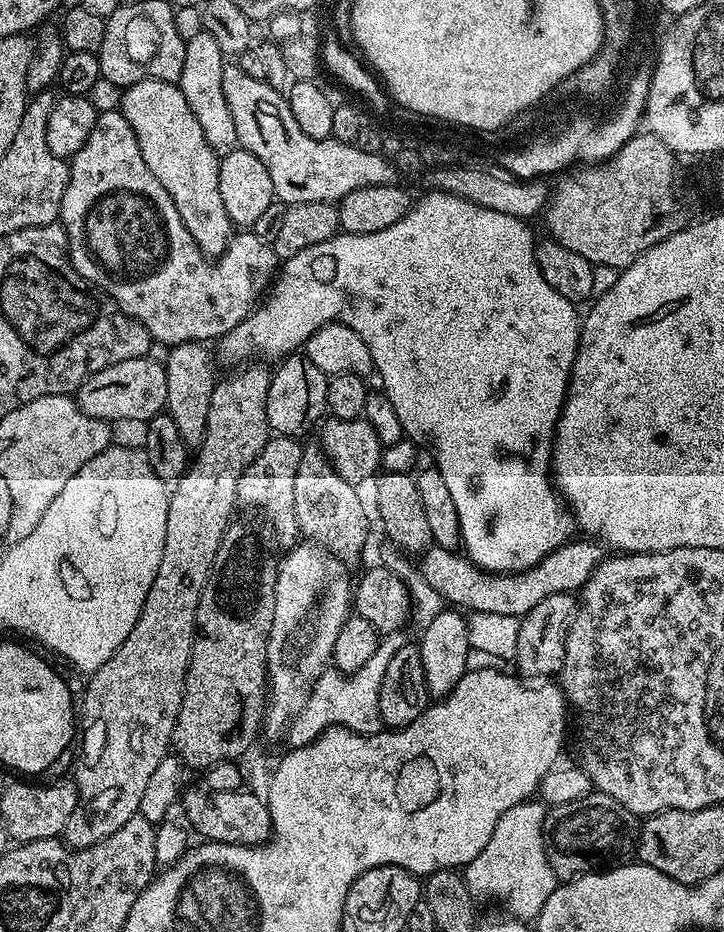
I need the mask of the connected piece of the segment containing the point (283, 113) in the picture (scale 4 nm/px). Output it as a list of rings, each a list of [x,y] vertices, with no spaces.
[[[236,62],[225,63],[222,70],[222,94],[226,94],[226,106],[230,106],[230,115],[234,118],[236,143],[246,149],[270,174],[270,182],[274,182],[274,197],[279,203],[287,206],[296,203],[328,203],[338,202],[350,190],[358,190],[362,186],[382,186],[396,184],[398,173],[396,165],[381,153],[366,153],[358,150],[355,144],[338,142],[331,138],[319,140],[302,134],[298,122],[294,122],[294,114],[290,114],[287,95],[279,88],[272,88],[263,80],[250,78]]]

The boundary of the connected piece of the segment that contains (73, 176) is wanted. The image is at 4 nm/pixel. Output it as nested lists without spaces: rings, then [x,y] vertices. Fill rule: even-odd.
[[[118,110],[99,113],[96,117],[96,125],[90,130],[90,136],[86,138],[82,150],[78,150],[75,156],[71,157],[68,166],[68,185],[62,194],[58,223],[68,239],[68,260],[72,264],[73,270],[83,280],[88,281],[89,285],[99,289],[101,293],[103,293],[102,291],[109,292],[113,300],[111,303],[115,307],[122,309],[126,315],[137,320],[142,326],[146,326],[146,330],[151,334],[153,341],[160,343],[161,340],[164,346],[209,342],[208,340],[219,341],[220,337],[226,335],[230,330],[234,330],[234,326],[238,326],[238,322],[242,322],[248,316],[258,298],[265,295],[266,289],[273,283],[278,272],[278,259],[271,243],[258,238],[255,232],[251,230],[237,231],[228,241],[228,249],[221,256],[215,257],[213,260],[205,256],[204,251],[194,242],[194,238],[190,238],[190,230],[186,230],[170,194],[166,194],[162,182],[158,182],[158,178],[154,178],[154,174],[150,174],[150,166],[146,166],[146,162],[142,158],[138,138],[134,134],[134,130],[130,130],[130,122],[126,122],[126,118]]]

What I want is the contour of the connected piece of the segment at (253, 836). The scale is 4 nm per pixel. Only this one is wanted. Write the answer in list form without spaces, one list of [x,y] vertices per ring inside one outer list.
[[[203,786],[185,787],[182,792],[184,816],[201,832],[203,839],[217,844],[262,844],[271,837],[272,819],[265,797],[247,790],[213,792]]]

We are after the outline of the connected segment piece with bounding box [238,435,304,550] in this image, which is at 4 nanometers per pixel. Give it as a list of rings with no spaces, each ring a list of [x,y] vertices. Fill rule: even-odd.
[[[273,435],[238,482],[238,490],[241,494],[257,500],[264,507],[270,528],[272,523],[271,531],[274,533],[274,539],[284,550],[296,547],[301,539],[298,518],[294,514],[294,474],[298,474],[298,462],[303,453],[304,449],[299,439]]]

